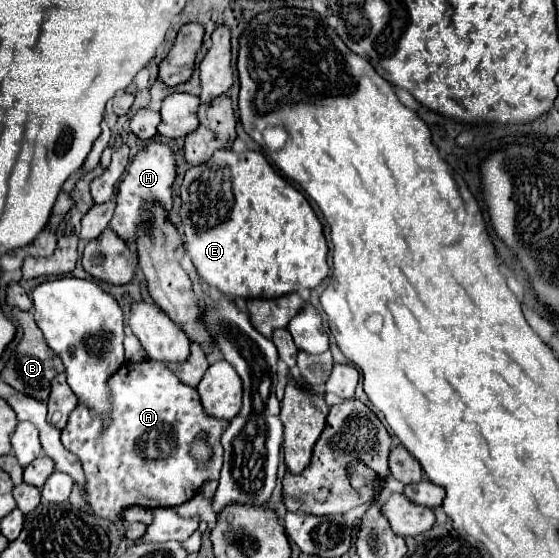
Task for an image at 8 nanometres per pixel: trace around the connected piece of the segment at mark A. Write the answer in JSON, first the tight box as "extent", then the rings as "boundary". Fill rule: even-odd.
{"extent":[61,360,229,522],"boundary":[[[155,360],[123,364],[117,370],[117,374],[111,376],[109,388],[111,388],[111,400],[113,400],[111,426],[103,428],[101,418],[89,408],[83,408],[79,404],[71,412],[67,428],[61,432],[63,446],[69,452],[73,452],[83,464],[83,470],[87,476],[87,498],[97,516],[107,518],[111,522],[121,520],[121,512],[127,506],[143,506],[143,502],[135,502],[135,500],[145,500],[147,506],[143,508],[179,506],[191,500],[203,482],[219,480],[219,472],[223,464],[223,448],[221,448],[219,438],[225,432],[229,420],[215,420],[213,416],[207,416],[203,412],[203,404],[199,400],[197,388],[183,384],[179,378],[173,376],[173,372],[165,364],[155,362]],[[205,428],[209,428],[207,440],[211,448],[211,458],[205,464],[199,464],[197,458],[191,456],[191,442]]]}

